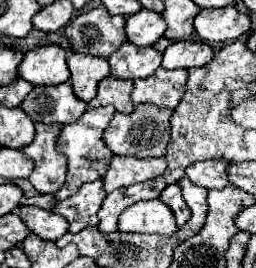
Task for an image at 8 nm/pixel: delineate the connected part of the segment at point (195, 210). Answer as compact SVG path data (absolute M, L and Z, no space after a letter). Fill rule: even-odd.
M187 177L181 179L179 187L181 187L181 195L183 195L185 203L191 209L191 217L187 221L187 239L189 239L205 225L205 217L207 217L207 189L193 185Z

